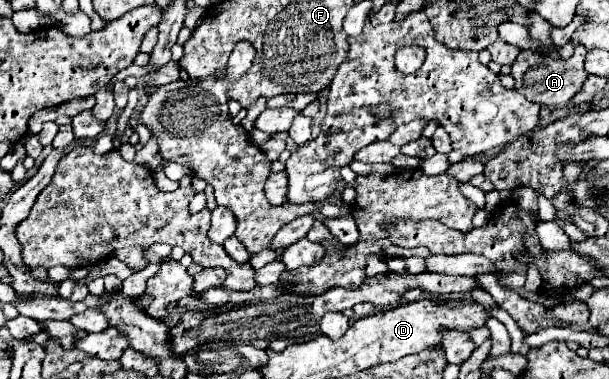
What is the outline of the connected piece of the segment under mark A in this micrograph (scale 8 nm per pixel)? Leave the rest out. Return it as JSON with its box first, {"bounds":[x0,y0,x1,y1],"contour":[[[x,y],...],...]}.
{"bounds":[511,45,587,109],"contour":[[[575,45],[573,57],[567,61],[559,61],[559,59],[541,57],[535,51],[521,51],[517,55],[515,63],[511,65],[511,77],[515,79],[515,89],[523,97],[531,99],[533,103],[539,103],[541,107],[549,107],[549,109],[567,107],[569,99],[579,91],[579,87],[587,79],[587,71],[583,69],[585,53],[587,53],[587,49],[583,45]]]}

